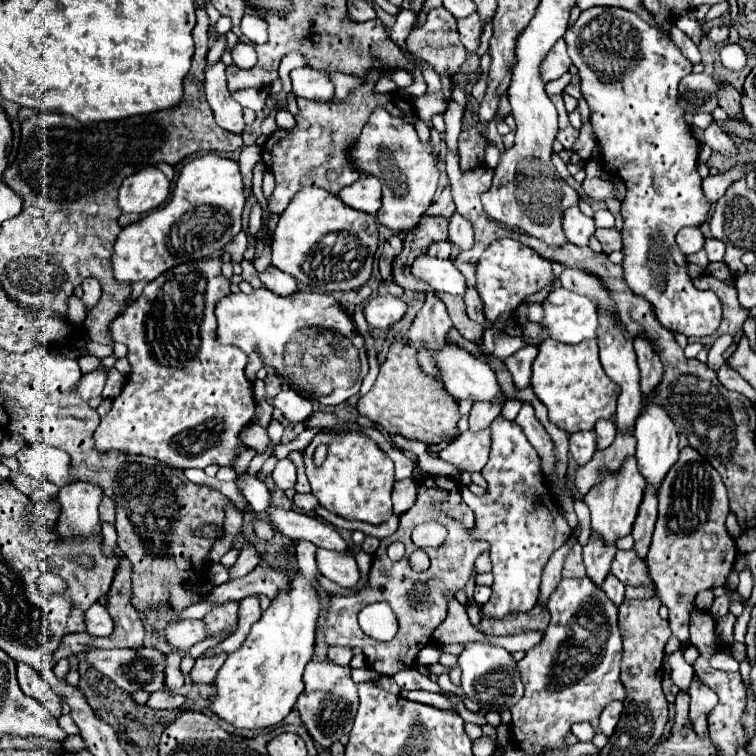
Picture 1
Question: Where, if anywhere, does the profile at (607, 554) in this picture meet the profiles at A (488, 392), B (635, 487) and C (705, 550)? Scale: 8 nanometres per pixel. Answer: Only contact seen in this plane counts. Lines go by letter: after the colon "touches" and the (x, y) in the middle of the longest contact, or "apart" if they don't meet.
A: apart
B: touches (603, 541)
C: apart

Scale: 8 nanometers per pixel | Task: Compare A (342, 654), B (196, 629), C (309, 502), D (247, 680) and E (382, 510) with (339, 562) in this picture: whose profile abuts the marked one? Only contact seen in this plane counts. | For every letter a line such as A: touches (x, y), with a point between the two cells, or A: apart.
A: apart
B: apart
C: apart
D: touches (316, 562)
E: apart

